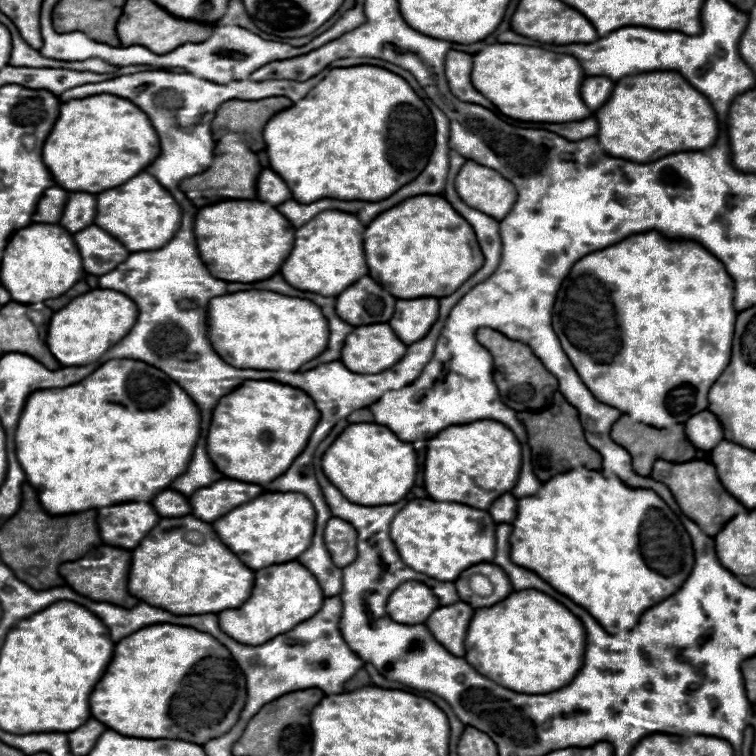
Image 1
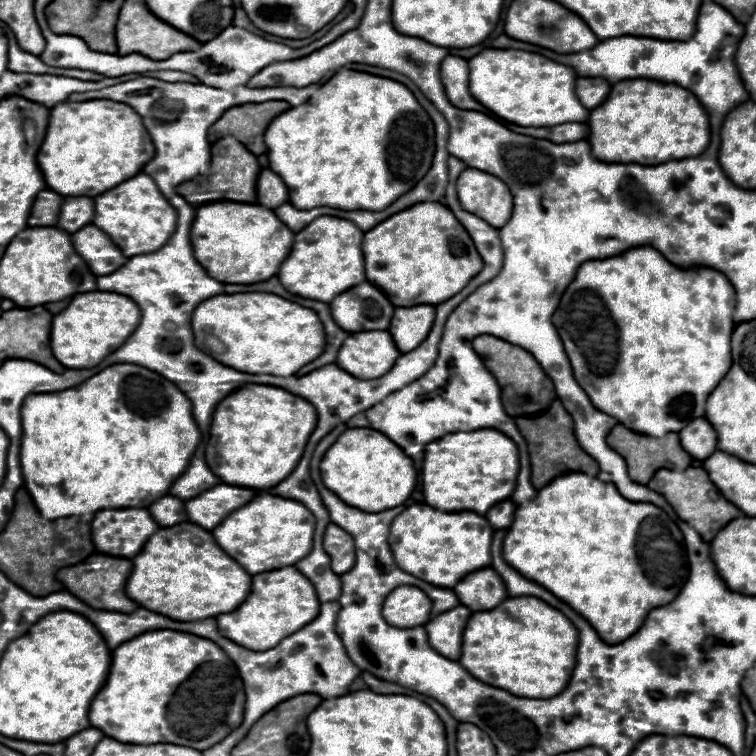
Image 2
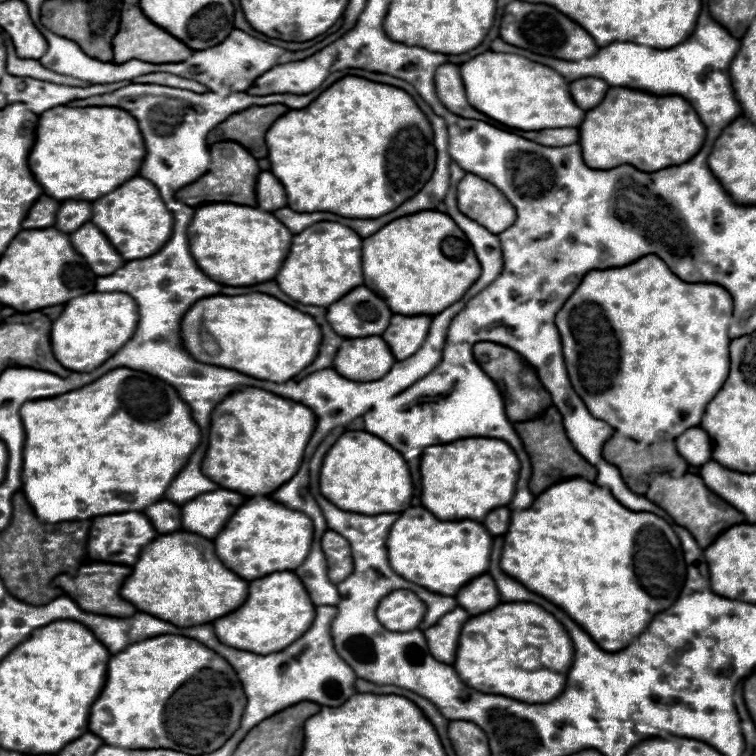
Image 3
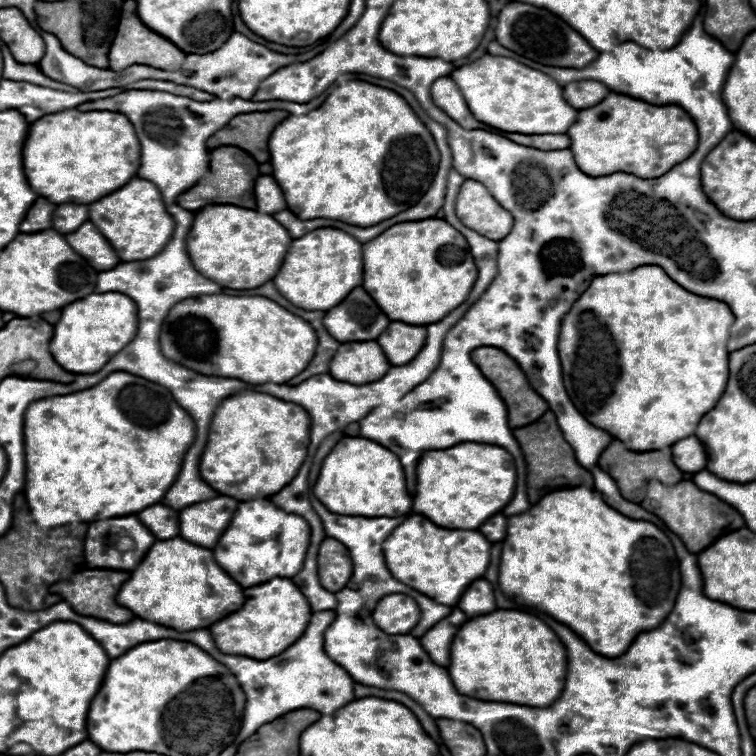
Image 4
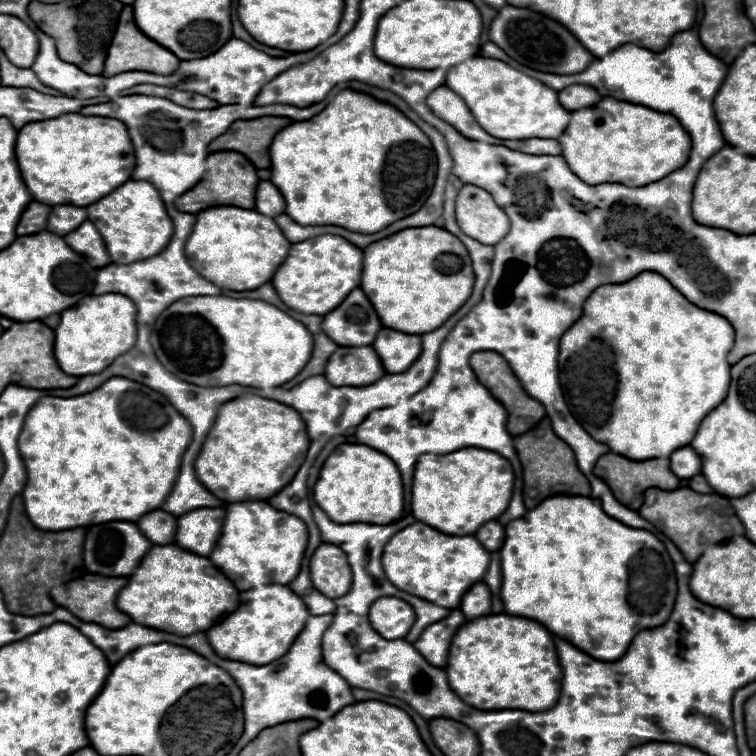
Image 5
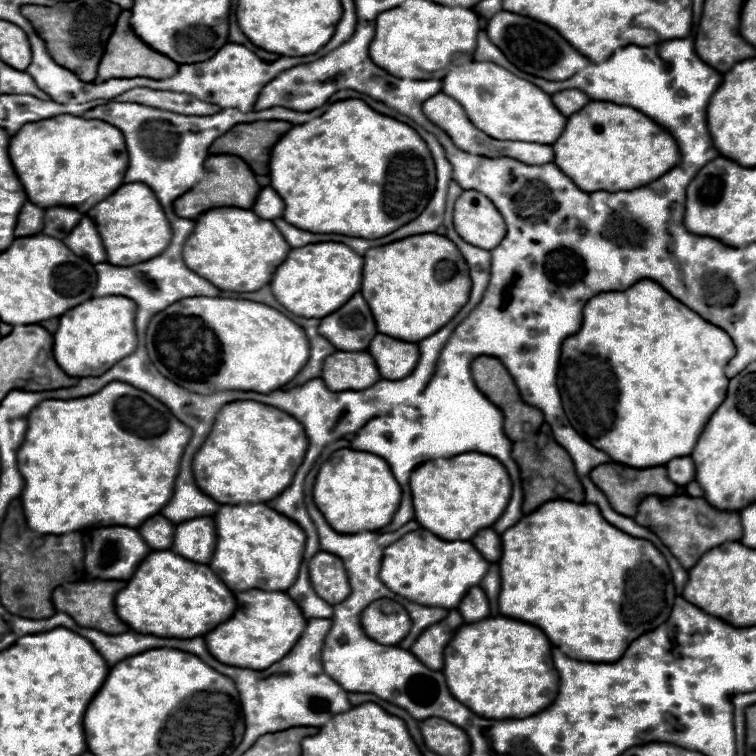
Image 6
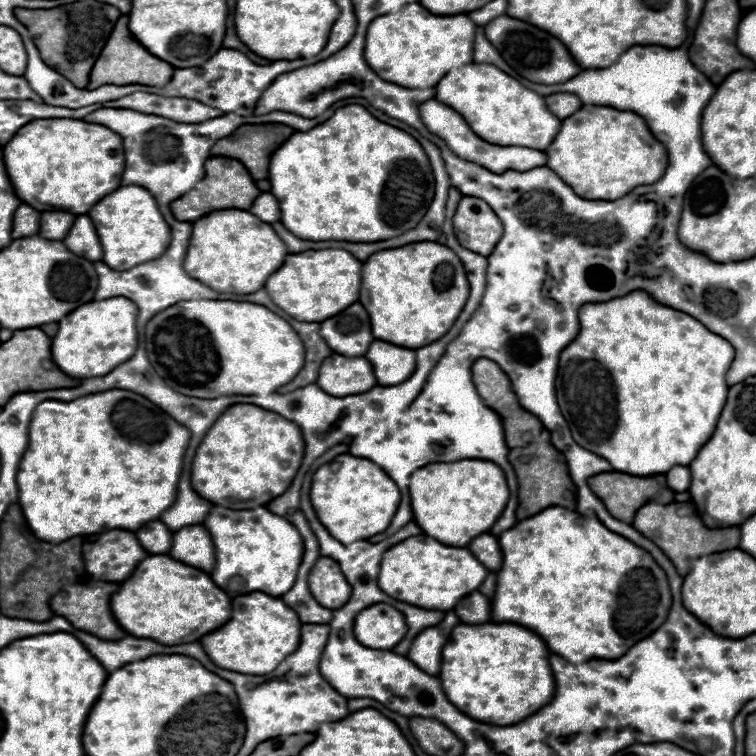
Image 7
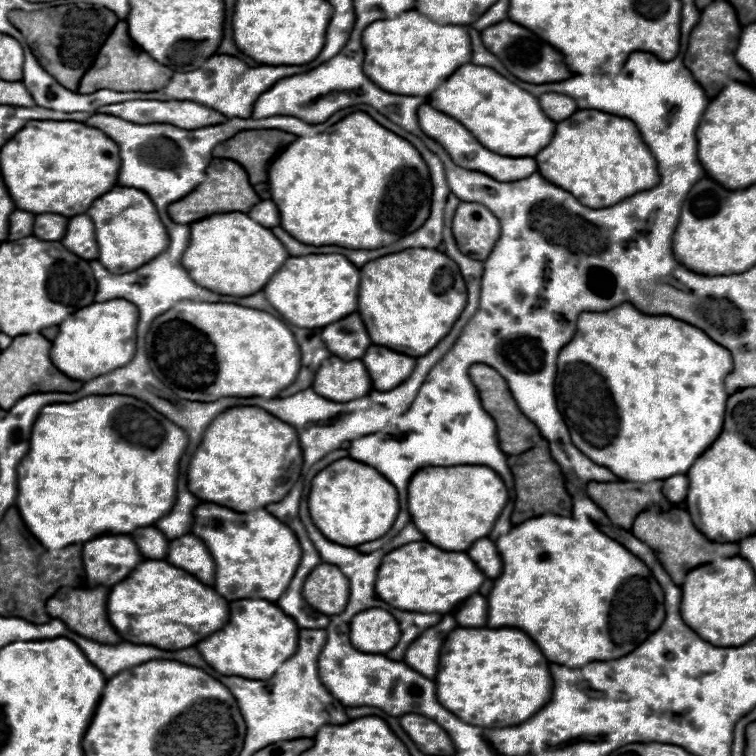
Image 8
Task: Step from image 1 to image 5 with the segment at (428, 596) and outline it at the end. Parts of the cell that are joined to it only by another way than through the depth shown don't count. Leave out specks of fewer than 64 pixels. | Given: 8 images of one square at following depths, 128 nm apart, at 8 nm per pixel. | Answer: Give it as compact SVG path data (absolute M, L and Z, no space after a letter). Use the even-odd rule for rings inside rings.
M384 596L370 606L368 618L376 632L380 632L388 640L396 640L408 634L416 620L416 614L408 602L394 596Z

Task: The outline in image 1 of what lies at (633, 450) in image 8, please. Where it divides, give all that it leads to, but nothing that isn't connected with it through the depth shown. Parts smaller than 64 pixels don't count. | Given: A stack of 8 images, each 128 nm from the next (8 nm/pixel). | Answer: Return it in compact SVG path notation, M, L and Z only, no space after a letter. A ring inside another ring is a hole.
M650 230L580 258L558 290L552 326L596 400L630 414L632 422L670 428L708 408L708 390L730 362L736 322L732 302L734 282L716 256L698 242L668 240Z

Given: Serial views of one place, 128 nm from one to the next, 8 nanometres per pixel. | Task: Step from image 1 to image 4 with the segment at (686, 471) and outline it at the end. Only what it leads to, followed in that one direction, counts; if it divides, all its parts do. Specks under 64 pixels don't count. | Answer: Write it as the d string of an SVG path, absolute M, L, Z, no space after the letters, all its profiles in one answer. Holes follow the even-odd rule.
M656 480L648 482L648 496L642 502L642 506L652 510L660 520L664 520L664 524L682 538L686 548L696 554L708 548L710 544L714 544L726 532L732 532L744 526L744 518L732 506L700 490L692 480L682 480L672 486L664 486Z

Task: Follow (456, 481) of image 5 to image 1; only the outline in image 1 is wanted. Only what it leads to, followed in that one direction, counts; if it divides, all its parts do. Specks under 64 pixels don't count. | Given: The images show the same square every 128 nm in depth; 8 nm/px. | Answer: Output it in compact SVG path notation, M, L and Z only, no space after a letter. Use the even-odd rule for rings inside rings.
M476 420L470 424L454 424L438 432L426 444L426 462L424 462L424 488L432 500L438 502L462 502L472 508L488 510L490 504L500 498L504 492L510 492L518 480L522 464L522 446L516 440L514 432L496 420ZM452 442L456 442L456 456L452 454Z

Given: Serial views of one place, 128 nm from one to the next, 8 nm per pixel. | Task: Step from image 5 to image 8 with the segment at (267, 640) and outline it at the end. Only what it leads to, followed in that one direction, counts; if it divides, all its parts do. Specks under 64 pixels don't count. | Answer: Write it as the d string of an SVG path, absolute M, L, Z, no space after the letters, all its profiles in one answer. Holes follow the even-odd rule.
M244 598L230 602L228 624L220 632L214 632L200 640L196 648L200 648L204 660L220 674L266 680L296 652L298 630L298 624L290 616L286 616L276 604L262 598Z

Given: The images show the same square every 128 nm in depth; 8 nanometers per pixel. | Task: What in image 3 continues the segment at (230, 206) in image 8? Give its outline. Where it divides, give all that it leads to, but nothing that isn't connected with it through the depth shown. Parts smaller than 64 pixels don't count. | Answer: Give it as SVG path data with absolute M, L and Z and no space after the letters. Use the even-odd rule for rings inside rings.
M226 140L226 142L216 142L212 144L212 164L210 164L210 176L212 176L212 186L190 186L188 190L180 190L176 196L184 202L184 204L192 204L192 198L198 202L198 194L222 194L224 198L220 198L222 202L236 202L236 204L244 204L244 206L256 206L256 178L260 174L258 162L254 156L250 156L246 152L246 148L242 148L238 142Z

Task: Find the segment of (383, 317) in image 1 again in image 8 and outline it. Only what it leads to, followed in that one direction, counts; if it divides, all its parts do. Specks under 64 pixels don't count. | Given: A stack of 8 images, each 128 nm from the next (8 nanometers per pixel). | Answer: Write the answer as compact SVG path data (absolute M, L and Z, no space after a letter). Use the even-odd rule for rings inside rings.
M358 312L348 314L336 324L324 326L320 336L324 336L324 344L328 344L328 350L340 356L342 360L362 358L368 346L372 344L368 330Z

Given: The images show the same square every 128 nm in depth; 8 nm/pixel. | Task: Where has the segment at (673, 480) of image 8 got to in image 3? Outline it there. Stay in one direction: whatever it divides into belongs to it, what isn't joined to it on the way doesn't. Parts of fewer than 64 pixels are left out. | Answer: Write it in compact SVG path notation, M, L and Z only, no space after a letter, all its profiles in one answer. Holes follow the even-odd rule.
M694 426L676 438L676 450L688 464L702 466L712 458L712 440L700 426Z

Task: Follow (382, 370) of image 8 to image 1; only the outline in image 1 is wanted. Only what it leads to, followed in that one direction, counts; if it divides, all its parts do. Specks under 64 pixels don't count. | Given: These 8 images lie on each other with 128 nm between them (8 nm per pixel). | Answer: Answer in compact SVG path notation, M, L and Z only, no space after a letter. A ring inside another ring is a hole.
M424 296L414 300L396 300L396 312L388 322L392 330L398 332L404 344L412 344L428 334L432 324L438 318L438 298Z

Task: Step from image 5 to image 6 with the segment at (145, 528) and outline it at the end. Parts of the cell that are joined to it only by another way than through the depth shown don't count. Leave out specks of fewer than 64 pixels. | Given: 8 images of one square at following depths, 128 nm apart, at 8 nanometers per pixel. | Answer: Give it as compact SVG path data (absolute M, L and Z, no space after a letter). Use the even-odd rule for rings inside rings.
M162 514L148 518L140 528L140 536L144 538L144 542L148 542L148 546L152 550L168 550L172 546L172 538L174 538L174 524L164 518Z

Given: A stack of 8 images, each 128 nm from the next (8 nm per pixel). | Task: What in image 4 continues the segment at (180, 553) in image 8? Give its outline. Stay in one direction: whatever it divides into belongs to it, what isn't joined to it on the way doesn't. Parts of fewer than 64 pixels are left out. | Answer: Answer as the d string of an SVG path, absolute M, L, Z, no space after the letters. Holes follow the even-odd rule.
M220 494L212 500L204 500L204 504L184 508L184 512L178 516L180 536L204 548L216 546L238 504L240 502L236 498Z

